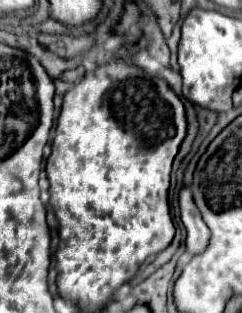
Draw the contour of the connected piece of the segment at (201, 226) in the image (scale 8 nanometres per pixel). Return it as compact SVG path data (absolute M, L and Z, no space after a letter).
M183 187L179 193L179 209L181 209L181 221L187 229L187 251L191 255L197 255L207 247L209 229L205 229L205 223L193 203L189 187Z

